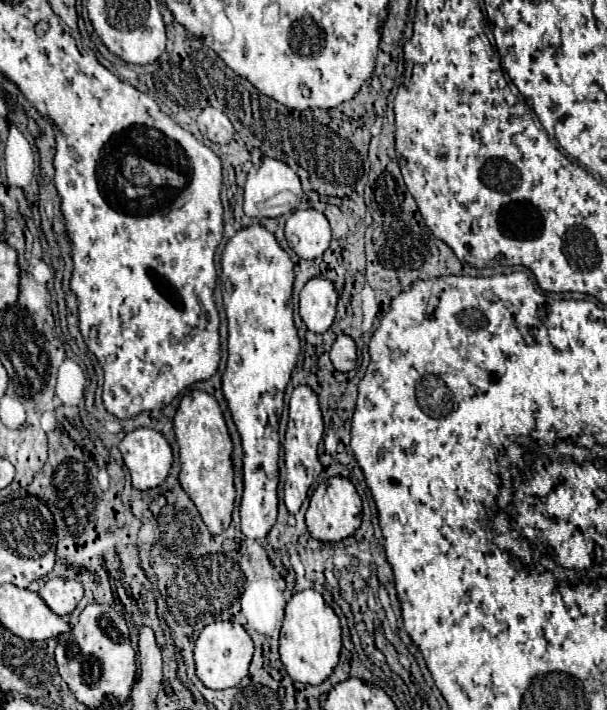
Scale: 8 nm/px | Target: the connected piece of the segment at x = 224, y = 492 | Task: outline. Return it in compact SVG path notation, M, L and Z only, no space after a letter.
M205 391L187 393L175 415L175 435L179 443L181 487L189 493L197 505L205 525L211 533L223 533L229 527L233 503L235 503L235 485L233 485L233 443L225 425L223 411L217 399Z

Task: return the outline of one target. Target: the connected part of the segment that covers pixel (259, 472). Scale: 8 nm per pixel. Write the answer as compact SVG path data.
M263 225L239 229L225 245L221 255L223 279L229 281L231 293L223 295L223 305L229 319L229 359L223 375L223 395L229 403L233 421L243 441L243 499L239 505L241 531L245 537L263 539L277 519L277 485L279 485L279 419L277 407L283 407L283 391L291 371L299 359L301 341L293 323L293 259L281 249L279 241Z

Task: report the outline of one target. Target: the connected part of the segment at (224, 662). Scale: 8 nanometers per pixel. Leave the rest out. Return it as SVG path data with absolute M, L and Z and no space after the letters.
M217 621L205 627L195 643L195 667L197 675L205 687L211 689L229 689L235 687L249 669L253 657L253 639L249 633L233 621Z

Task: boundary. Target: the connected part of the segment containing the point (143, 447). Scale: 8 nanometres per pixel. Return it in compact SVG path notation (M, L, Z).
M133 429L119 445L131 473L133 487L153 489L161 485L173 465L173 449L163 433L155 429Z

